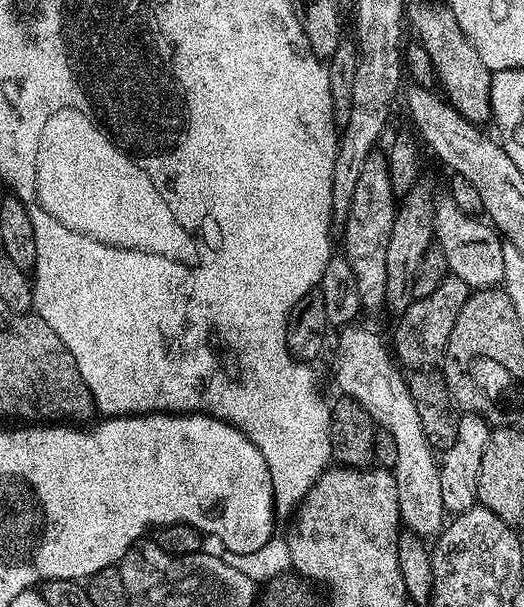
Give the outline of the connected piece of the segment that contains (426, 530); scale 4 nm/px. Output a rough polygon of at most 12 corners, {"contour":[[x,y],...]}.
{"contour":[[371,329],[333,348],[338,393],[395,438],[401,524],[447,523],[438,457],[406,373]]}

